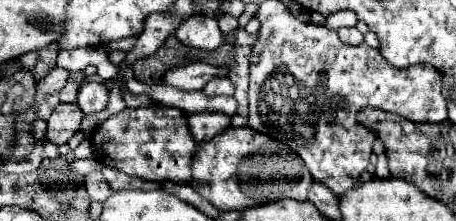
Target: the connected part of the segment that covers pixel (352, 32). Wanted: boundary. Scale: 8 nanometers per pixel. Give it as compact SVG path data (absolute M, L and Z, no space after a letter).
M341 28L339 30L339 38L345 42L345 44L361 44L361 32L357 28Z

